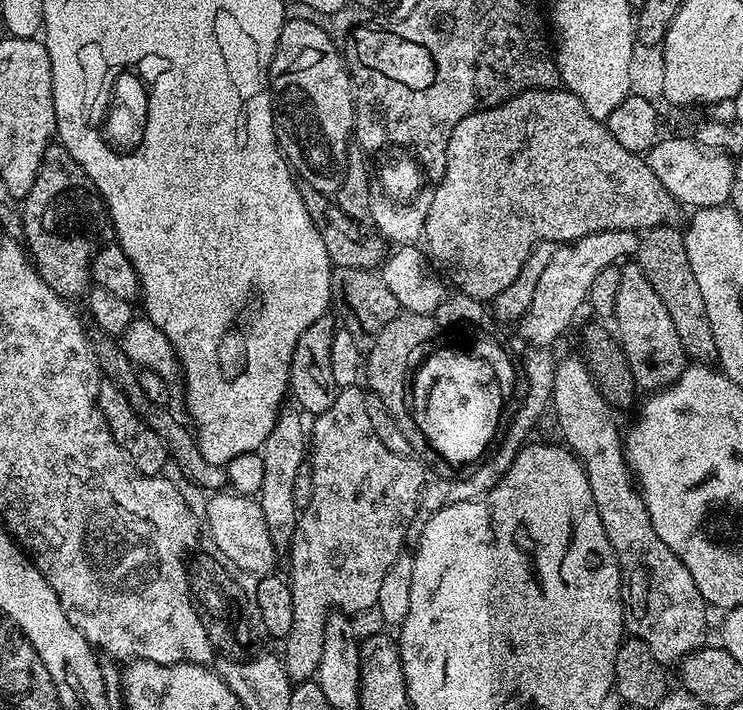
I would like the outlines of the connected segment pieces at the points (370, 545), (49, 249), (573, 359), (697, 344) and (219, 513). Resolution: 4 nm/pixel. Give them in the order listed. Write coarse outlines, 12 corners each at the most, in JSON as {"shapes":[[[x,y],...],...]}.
{"shapes":[[[363,387],[311,423],[286,556],[288,679],[313,679],[336,600],[376,605],[426,479]],[[49,144],[23,197],[26,251],[59,296],[83,297],[106,209]],[[579,355],[550,408],[620,565],[627,631],[660,664],[710,608],[658,538],[614,408]],[[653,228],[638,263],[685,353],[717,359],[681,229]],[[216,490],[203,519],[233,569],[267,573],[278,551],[252,496]]]}

